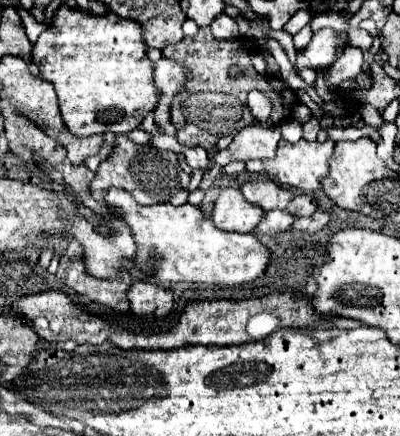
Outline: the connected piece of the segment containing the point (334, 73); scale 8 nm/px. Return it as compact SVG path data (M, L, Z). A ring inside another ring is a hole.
M348 45L344 49L344 53L340 55L340 59L334 63L334 67L328 69L328 75L326 75L326 85L328 87L338 87L340 81L346 81L346 79L352 79L356 77L360 71L362 71L362 49L358 47L352 47Z

